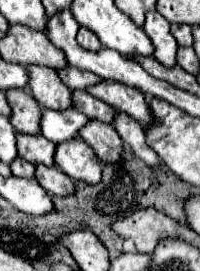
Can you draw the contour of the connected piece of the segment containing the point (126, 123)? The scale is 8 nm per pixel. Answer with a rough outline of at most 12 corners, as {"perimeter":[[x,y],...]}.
{"perimeter":[[122,111],[114,129],[148,167],[160,159],[146,145],[144,127]]}

